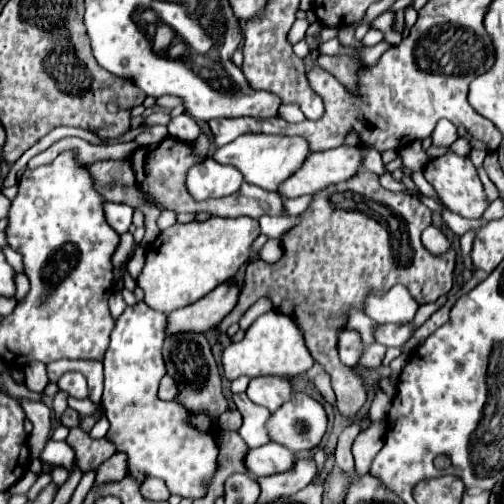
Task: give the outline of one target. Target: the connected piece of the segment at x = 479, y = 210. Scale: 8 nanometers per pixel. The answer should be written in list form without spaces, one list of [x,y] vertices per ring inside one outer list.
[[[447,151],[443,157],[439,159],[431,159],[423,171],[425,179],[435,187],[435,191],[439,193],[441,201],[455,213],[467,217],[467,219],[479,219],[483,215],[483,211],[487,209],[487,201],[485,201],[485,193],[483,193],[483,185],[477,177],[477,169],[473,167],[473,163],[469,161],[469,157],[461,157],[453,151]]]

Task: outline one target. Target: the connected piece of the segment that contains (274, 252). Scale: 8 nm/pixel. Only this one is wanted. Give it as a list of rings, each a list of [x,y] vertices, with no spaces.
[[[269,239],[269,241],[263,245],[259,257],[261,257],[263,261],[267,261],[267,263],[275,263],[275,261],[281,259],[281,253],[283,253],[281,241],[279,241],[279,239]]]

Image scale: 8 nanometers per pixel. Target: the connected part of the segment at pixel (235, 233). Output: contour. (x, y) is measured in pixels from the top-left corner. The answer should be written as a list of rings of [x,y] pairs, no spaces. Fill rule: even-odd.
[[[211,217],[207,221],[175,223],[161,231],[155,243],[151,243],[145,267],[137,277],[137,285],[145,293],[145,303],[155,311],[171,313],[199,301],[239,271],[249,259],[249,247],[257,237],[259,223],[251,217]]]

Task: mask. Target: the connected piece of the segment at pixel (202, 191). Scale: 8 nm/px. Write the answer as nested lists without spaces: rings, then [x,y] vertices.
[[[209,157],[197,163],[187,173],[187,191],[195,201],[219,199],[239,191],[243,183],[241,173],[235,167],[227,167]]]

